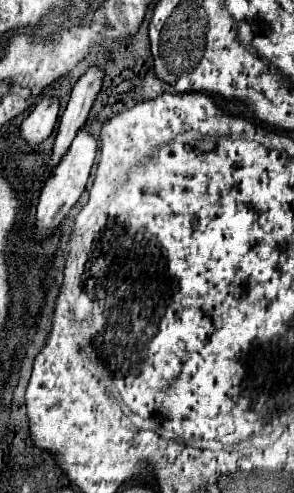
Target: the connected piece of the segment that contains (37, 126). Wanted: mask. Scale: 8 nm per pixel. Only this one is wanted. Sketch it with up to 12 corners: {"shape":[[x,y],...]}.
{"shape":[[42,97],[22,121],[28,143],[44,141],[58,119],[60,101]]}

